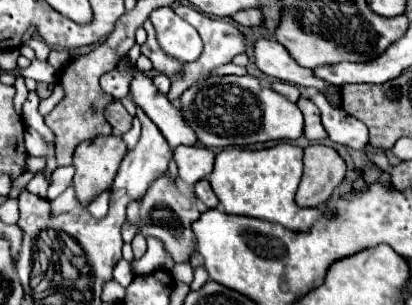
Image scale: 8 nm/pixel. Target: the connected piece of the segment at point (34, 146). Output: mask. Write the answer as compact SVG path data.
M26 128L26 150L28 150L30 154L42 154L42 156L46 156L46 162L48 162L46 168L48 168L50 172L56 168L54 148L52 148L52 146L46 146L46 144L42 142L42 136L40 136L36 130L32 130L32 128Z

